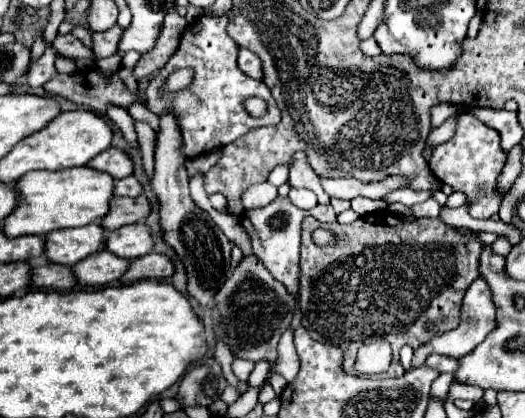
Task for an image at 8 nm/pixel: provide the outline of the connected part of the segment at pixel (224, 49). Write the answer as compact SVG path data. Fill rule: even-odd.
M200 16L198 20L194 20L194 24L190 24L182 34L176 54L150 80L146 90L146 106L153 113L161 115L170 112L178 119L182 132L182 154L186 158L196 158L200 154L218 150L252 128L276 125L281 120L281 112L266 84L262 80L248 78L244 72L240 72L236 64L238 44L234 44L234 40L230 40L230 36L226 34L226 24L228 16ZM184 66L194 68L192 88L172 94L161 93L160 86L166 76L172 70ZM247 98L262 98L267 101L266 114L260 118L249 116L243 106Z

